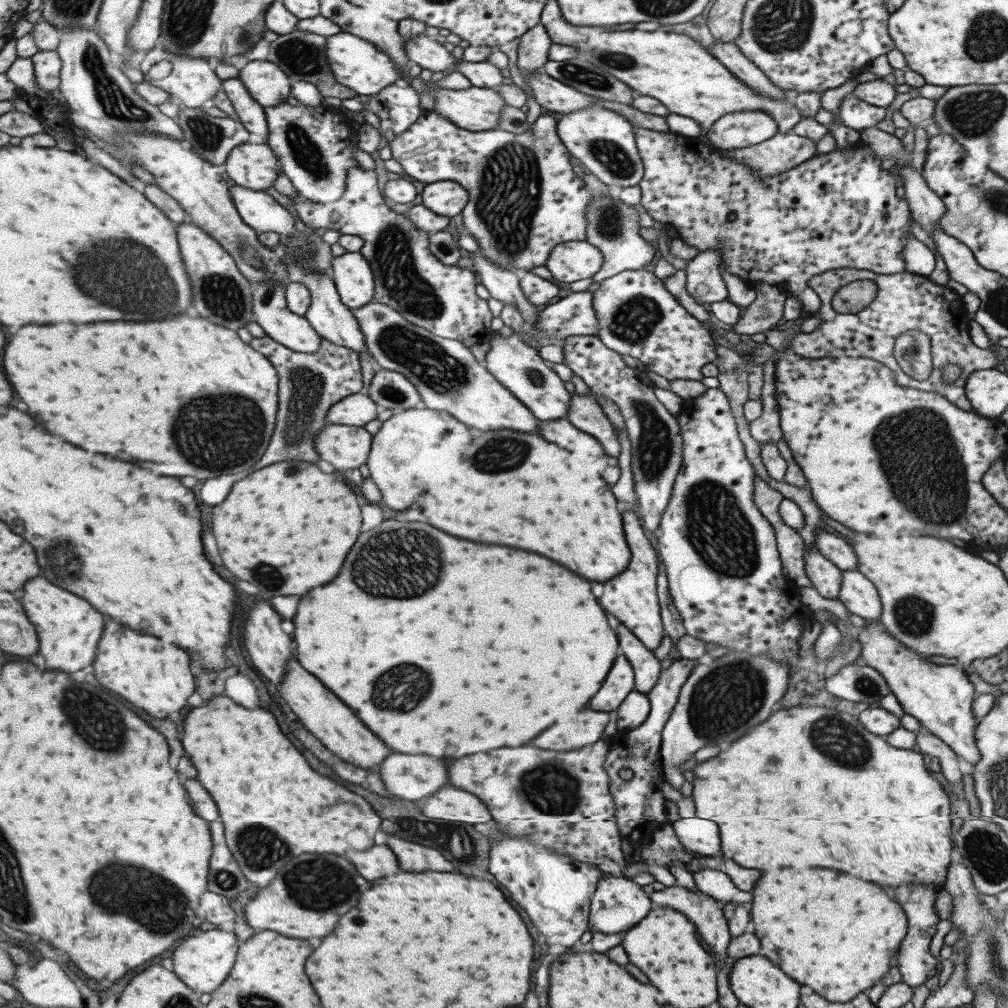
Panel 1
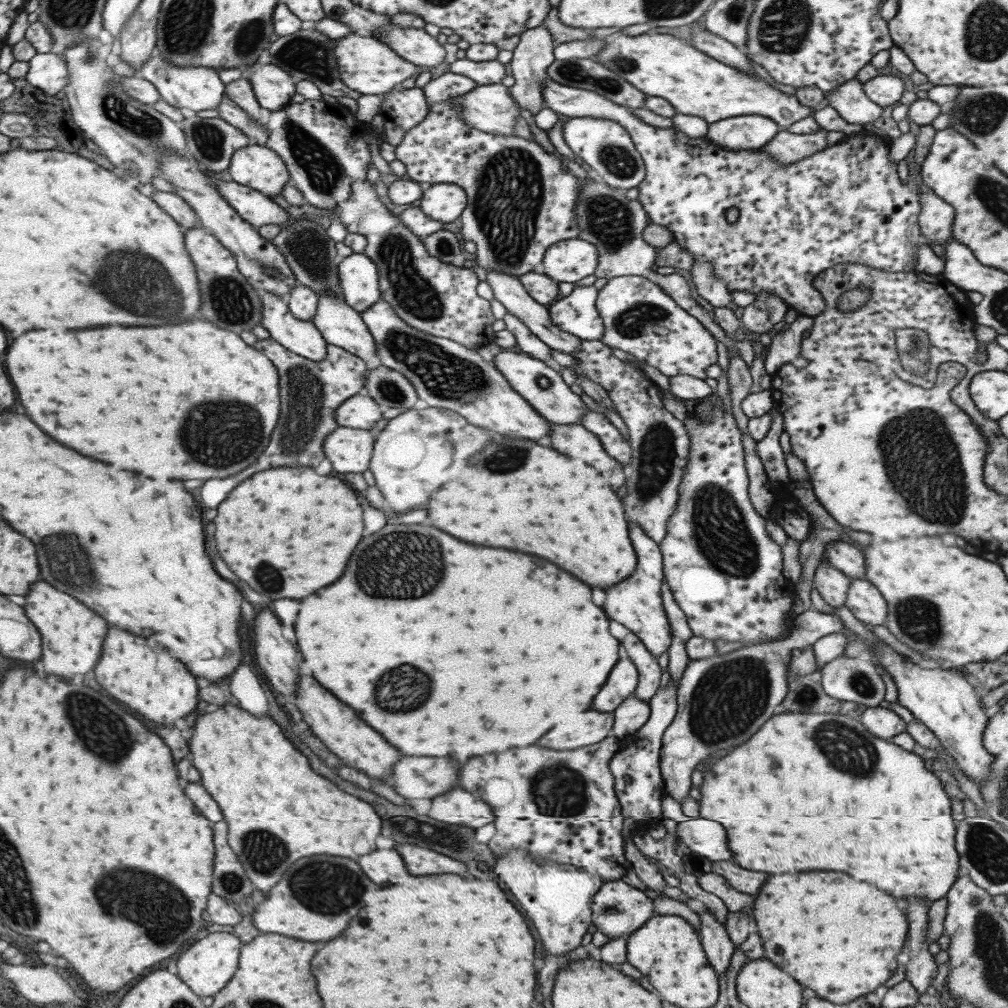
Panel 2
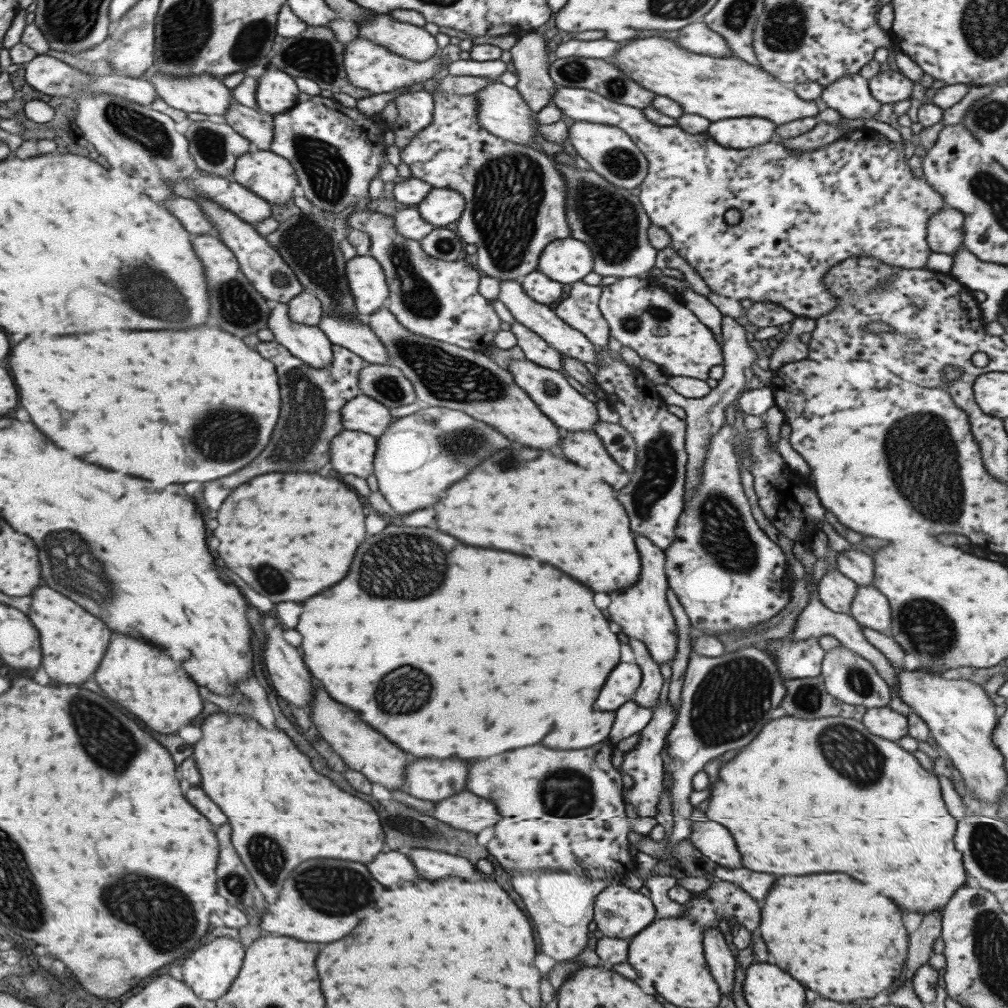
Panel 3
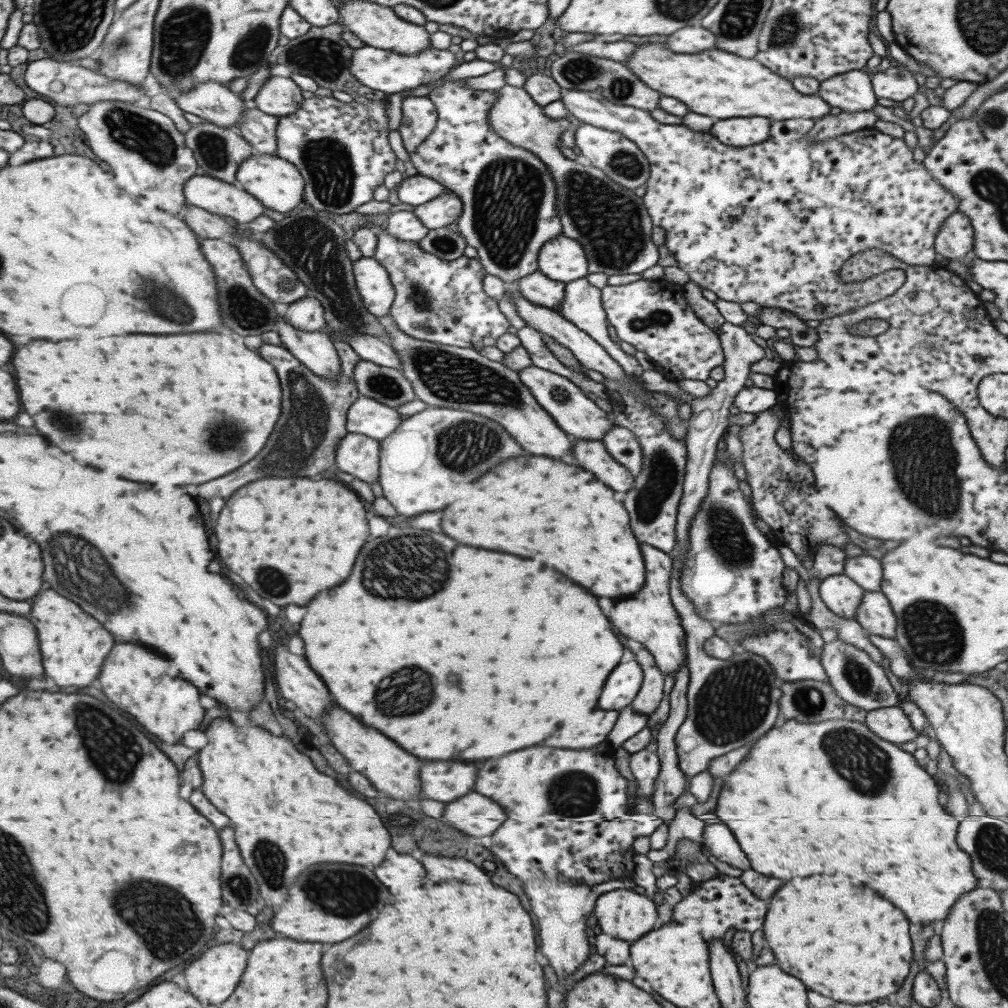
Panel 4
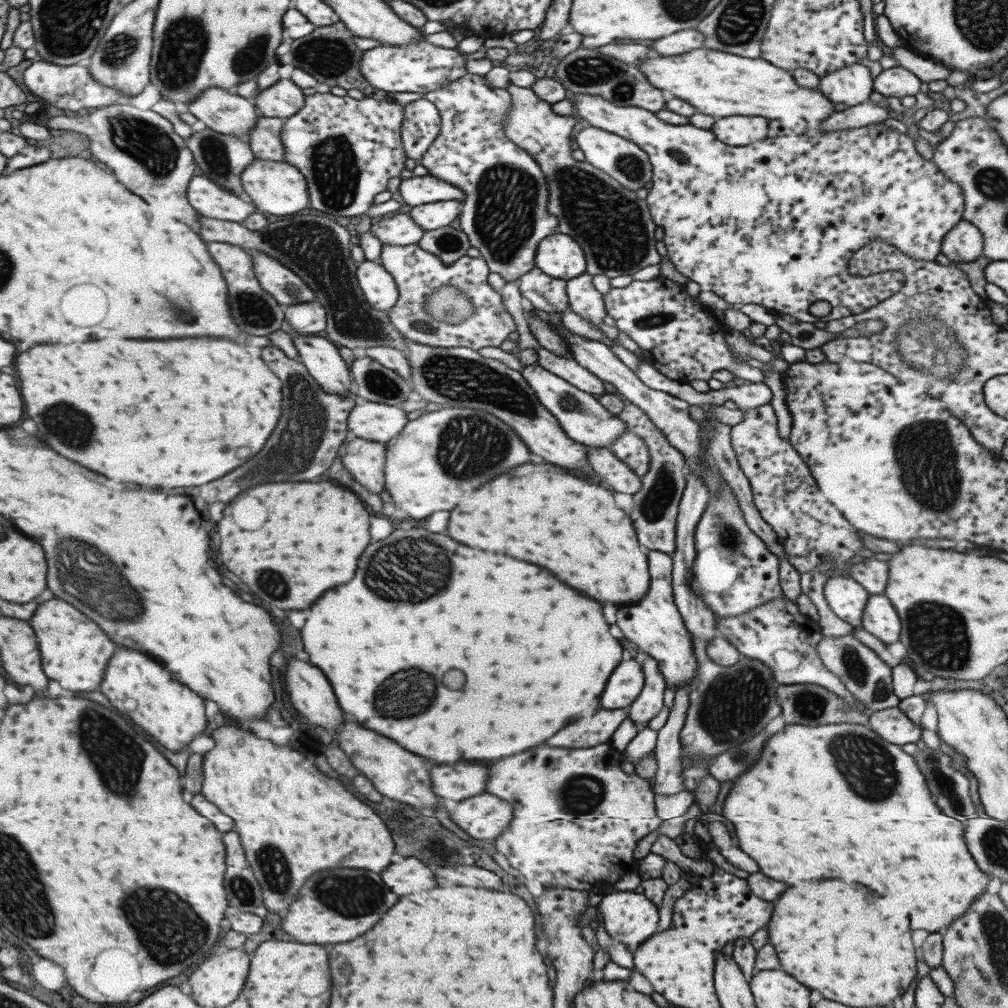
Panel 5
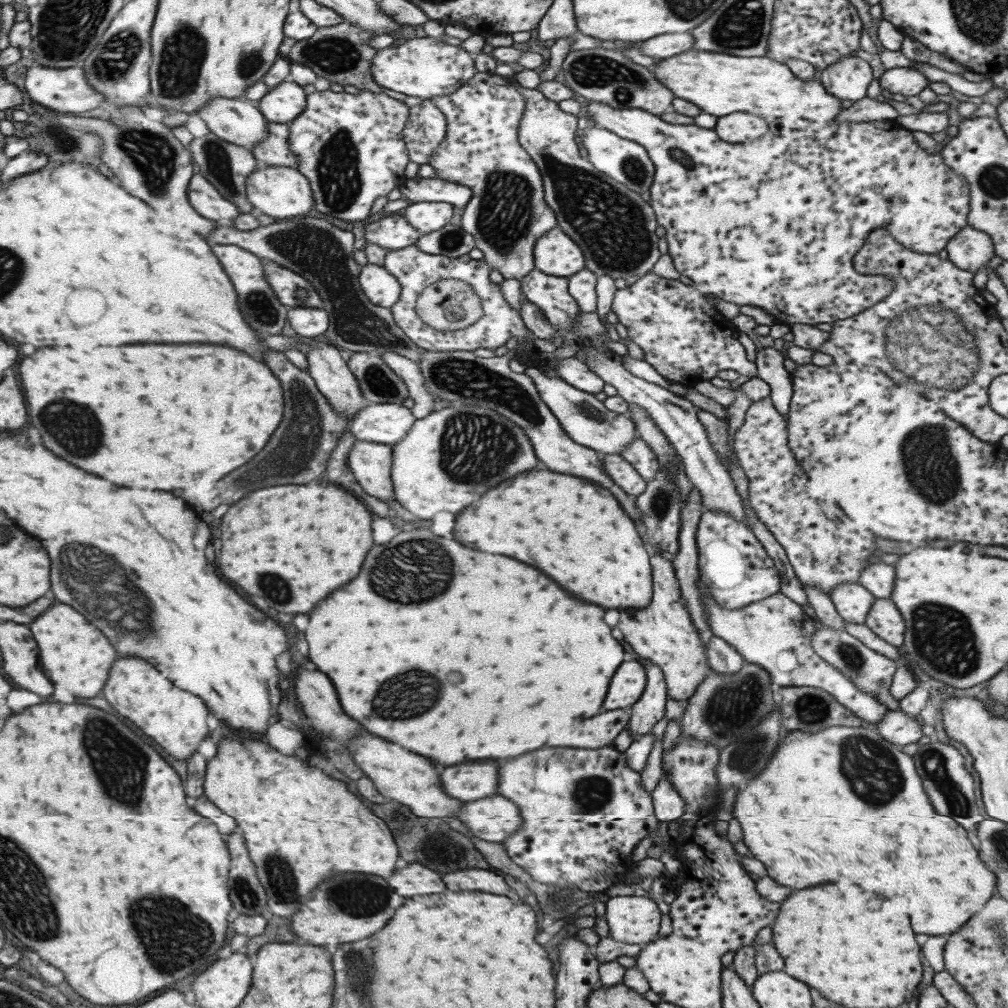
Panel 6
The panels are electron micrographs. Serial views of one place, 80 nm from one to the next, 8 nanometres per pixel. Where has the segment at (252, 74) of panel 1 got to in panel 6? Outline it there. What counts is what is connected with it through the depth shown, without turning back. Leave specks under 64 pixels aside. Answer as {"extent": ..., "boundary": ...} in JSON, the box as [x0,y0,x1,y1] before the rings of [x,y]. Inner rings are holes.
{"extent":[259,81,307,124],"boundary":[[[281,81],[259,101],[268,122],[289,124],[307,106],[307,96],[301,85]]]}

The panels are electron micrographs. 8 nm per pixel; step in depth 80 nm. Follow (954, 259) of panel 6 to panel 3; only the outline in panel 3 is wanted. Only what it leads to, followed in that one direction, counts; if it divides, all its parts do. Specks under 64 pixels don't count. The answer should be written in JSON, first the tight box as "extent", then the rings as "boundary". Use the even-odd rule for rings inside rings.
{"extent":[925,207,963,256],"boundary":[[[951,207],[938,208],[926,222],[925,240],[931,251],[952,256],[962,246],[963,215]]]}

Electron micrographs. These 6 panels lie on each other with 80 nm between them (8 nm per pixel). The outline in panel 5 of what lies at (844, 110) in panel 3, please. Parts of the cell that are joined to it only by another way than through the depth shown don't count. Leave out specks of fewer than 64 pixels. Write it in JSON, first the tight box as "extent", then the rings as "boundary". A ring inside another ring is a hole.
{"extent":[817,62,871,106],"boundary":[[[857,62],[822,76],[818,79],[817,87],[834,104],[855,106],[869,100],[871,74],[869,69]]]}

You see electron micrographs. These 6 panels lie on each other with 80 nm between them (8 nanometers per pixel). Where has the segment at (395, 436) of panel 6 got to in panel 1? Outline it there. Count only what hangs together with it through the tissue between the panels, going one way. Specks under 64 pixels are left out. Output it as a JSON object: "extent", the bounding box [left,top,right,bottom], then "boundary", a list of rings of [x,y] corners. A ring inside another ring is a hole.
{"extent":[327,393,379,427],"boundary":[[[355,393],[333,404],[327,412],[327,424],[363,427],[376,418],[379,408],[367,395]]]}

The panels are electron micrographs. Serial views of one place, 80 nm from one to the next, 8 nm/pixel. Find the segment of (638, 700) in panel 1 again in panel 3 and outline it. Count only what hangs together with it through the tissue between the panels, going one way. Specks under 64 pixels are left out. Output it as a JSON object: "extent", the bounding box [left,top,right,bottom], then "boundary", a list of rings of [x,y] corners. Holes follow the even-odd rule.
{"extent":[608,701,652,744],"boundary":[[[635,701],[624,702],[614,710],[613,724],[611,725],[608,738],[616,744],[620,740],[637,734],[652,715],[652,709],[642,707]]]}

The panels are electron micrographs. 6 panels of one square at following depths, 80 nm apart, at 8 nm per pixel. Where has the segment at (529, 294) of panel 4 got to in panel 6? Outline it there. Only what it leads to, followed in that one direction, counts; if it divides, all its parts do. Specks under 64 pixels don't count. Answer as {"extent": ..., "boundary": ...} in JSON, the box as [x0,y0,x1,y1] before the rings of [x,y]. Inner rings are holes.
{"extent":[519,270,580,334],"boundary":[[[531,270],[519,280],[523,299],[537,306],[556,329],[575,334],[572,327],[580,310],[567,290],[567,279]]]}

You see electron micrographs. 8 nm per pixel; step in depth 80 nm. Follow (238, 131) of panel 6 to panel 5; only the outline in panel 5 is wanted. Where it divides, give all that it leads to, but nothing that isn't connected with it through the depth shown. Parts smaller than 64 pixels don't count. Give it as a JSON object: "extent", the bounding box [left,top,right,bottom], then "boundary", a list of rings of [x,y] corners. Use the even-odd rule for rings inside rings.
{"extent":[184,87,261,143],"boundary":[[[219,87],[208,88],[206,91],[203,91],[184,109],[187,109],[197,119],[203,121],[207,127],[211,127],[213,130],[226,135],[235,135],[248,143],[250,142],[250,132],[256,129],[256,124],[261,116],[257,106],[251,104],[248,98]]]}

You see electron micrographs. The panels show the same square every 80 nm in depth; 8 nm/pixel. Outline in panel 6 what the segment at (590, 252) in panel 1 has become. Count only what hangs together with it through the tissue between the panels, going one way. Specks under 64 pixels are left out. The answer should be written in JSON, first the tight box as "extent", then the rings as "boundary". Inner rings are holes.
{"extent":[533,227,584,279],"boundary":[[[558,227],[549,229],[533,245],[534,269],[568,279],[584,268],[581,249]]]}

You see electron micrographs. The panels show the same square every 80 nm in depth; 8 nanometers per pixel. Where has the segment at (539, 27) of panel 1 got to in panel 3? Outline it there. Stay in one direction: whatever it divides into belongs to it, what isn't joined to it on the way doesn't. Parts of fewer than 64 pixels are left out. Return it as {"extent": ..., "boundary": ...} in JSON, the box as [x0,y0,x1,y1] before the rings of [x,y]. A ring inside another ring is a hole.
{"extent":[508,30,556,113],"boundary":[[[534,30],[520,33],[508,50],[517,76],[515,90],[535,113],[550,102],[556,87],[548,75],[548,50],[543,36]]]}

